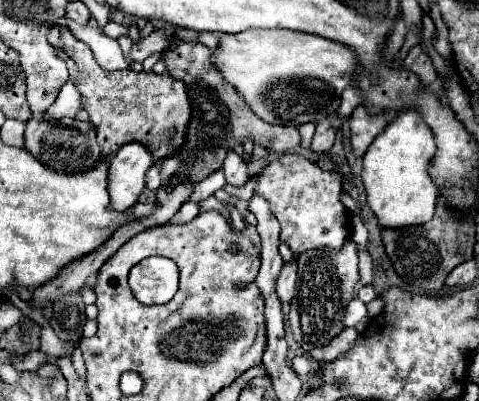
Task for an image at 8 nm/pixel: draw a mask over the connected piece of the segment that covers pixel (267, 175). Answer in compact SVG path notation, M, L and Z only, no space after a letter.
M294 153L280 155L272 163L268 163L258 177L256 193L270 201L270 209L282 227L280 239L286 241L296 255L294 261L298 261L298 257L308 249L340 251L352 235L350 213L340 201L340 185L342 179L338 173L322 171L314 161Z

